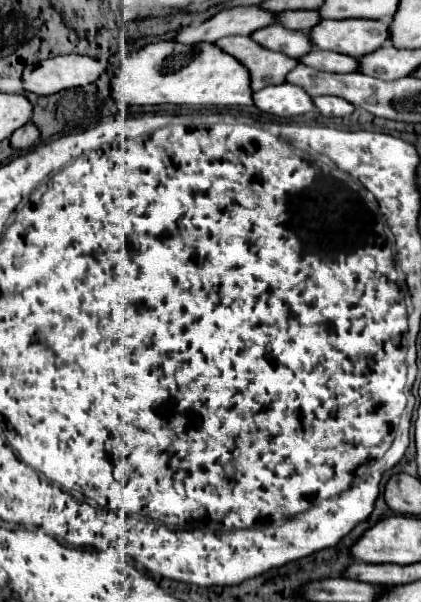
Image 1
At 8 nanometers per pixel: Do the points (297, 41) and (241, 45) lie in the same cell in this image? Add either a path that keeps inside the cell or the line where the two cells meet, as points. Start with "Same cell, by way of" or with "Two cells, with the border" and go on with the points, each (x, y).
Two cells, with the border (251, 37), (260, 46), (264, 46), (268, 50), (283, 52), (292, 58), (299, 59)

